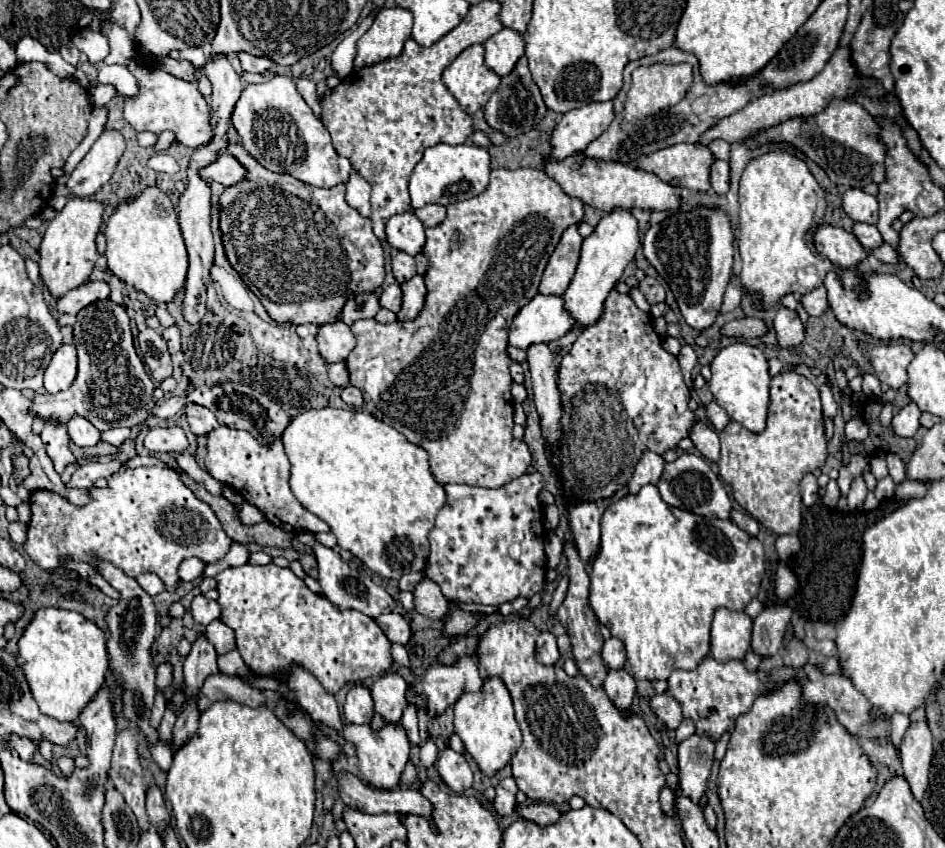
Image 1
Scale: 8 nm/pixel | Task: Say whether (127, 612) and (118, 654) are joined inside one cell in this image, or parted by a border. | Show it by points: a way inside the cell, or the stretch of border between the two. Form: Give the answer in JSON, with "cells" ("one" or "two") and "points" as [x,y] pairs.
{"cells":"one","points":[[127,635]]}

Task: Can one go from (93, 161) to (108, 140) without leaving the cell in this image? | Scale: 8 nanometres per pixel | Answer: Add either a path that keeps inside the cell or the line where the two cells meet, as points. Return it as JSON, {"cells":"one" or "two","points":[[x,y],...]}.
{"cells":"one","points":[[100,151]]}

